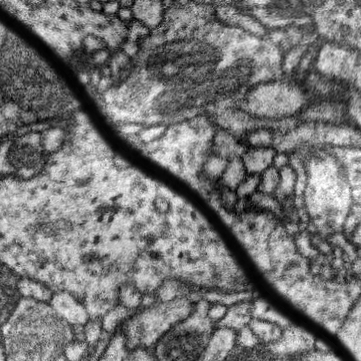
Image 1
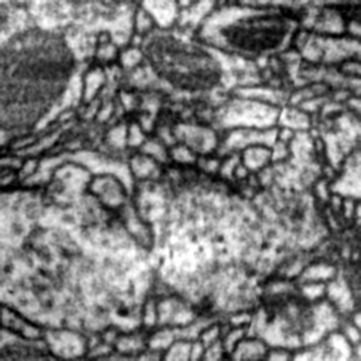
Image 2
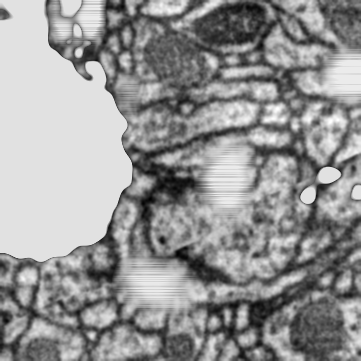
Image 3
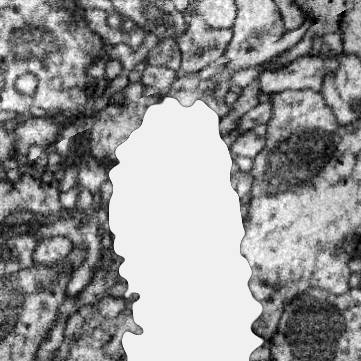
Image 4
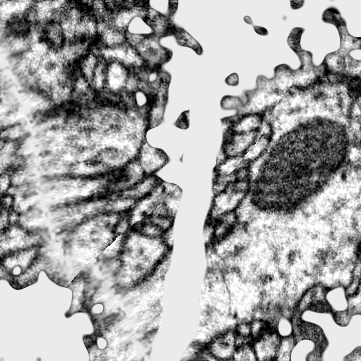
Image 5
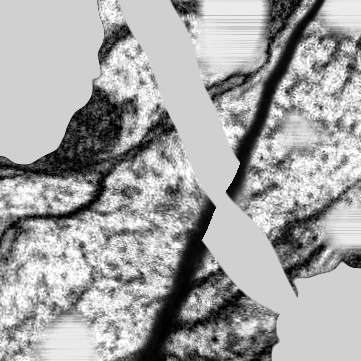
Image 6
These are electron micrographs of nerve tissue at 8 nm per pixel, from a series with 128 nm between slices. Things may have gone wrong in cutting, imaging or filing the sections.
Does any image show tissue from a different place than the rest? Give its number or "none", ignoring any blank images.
6

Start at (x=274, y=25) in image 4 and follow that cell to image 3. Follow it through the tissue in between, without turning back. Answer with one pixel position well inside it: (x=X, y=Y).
(x=278, y=50)

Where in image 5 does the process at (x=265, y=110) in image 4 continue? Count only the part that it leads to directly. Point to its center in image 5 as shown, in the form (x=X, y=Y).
(x=236, y=147)

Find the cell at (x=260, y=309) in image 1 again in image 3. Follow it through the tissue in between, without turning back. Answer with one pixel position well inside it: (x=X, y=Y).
(x=333, y=335)

